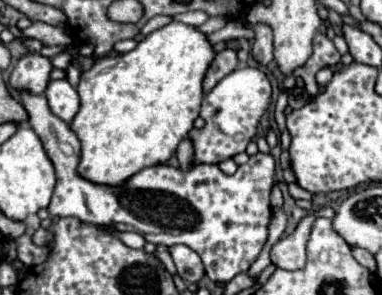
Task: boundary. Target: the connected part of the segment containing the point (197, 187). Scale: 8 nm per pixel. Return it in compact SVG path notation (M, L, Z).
M22 93L20 101L28 111L30 127L40 137L56 169L56 189L48 205L52 215L136 231L154 245L184 243L202 257L210 279L234 279L238 273L246 273L262 251L272 217L270 189L274 185L274 159L270 153L252 155L234 175L224 175L218 165L194 165L190 171L154 165L138 171L124 187L94 185L78 177L80 141L66 121L50 113L46 97Z

